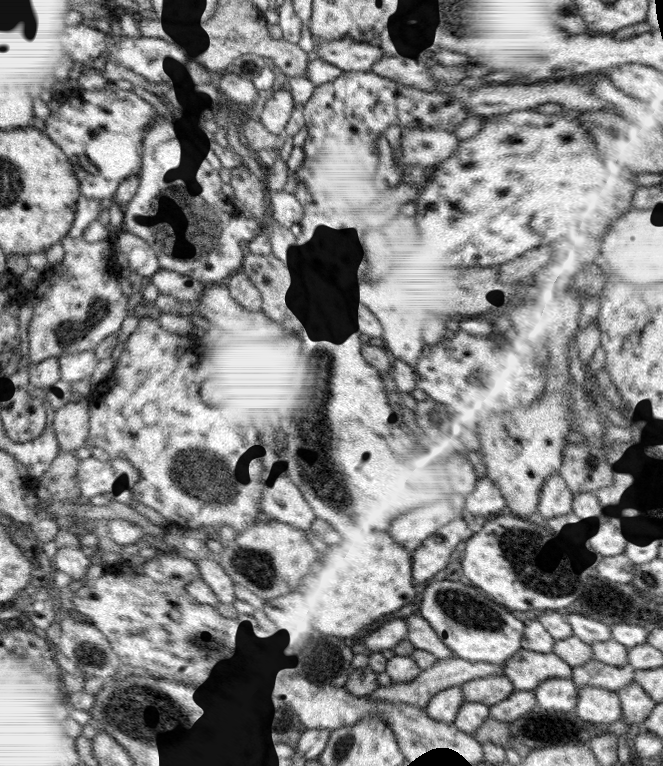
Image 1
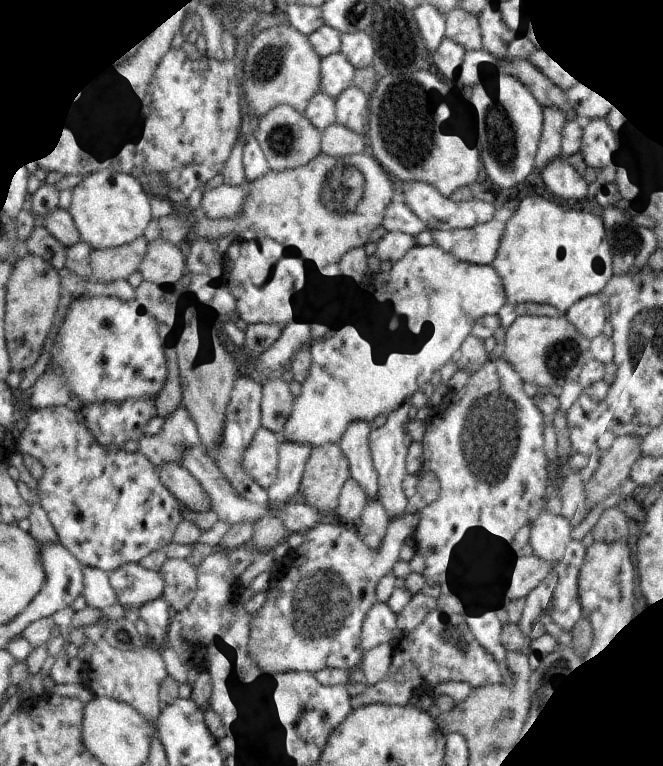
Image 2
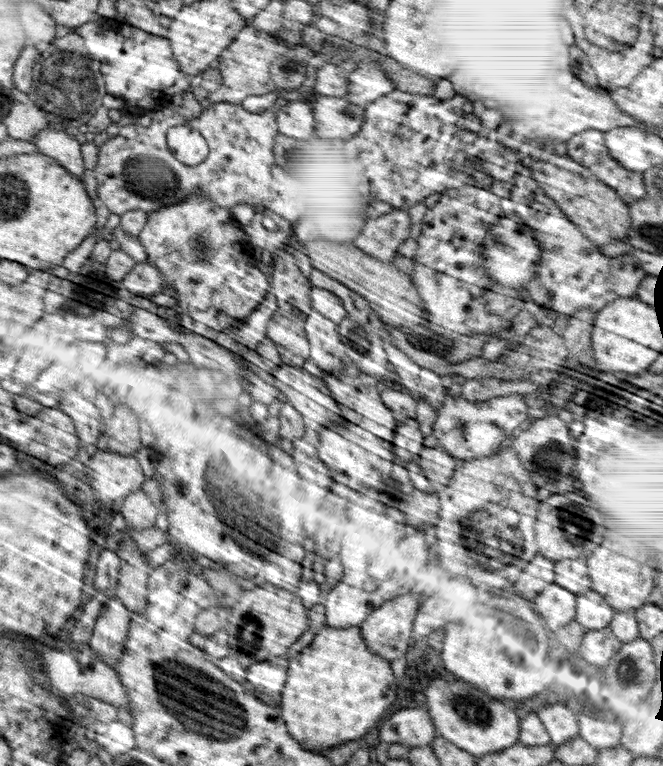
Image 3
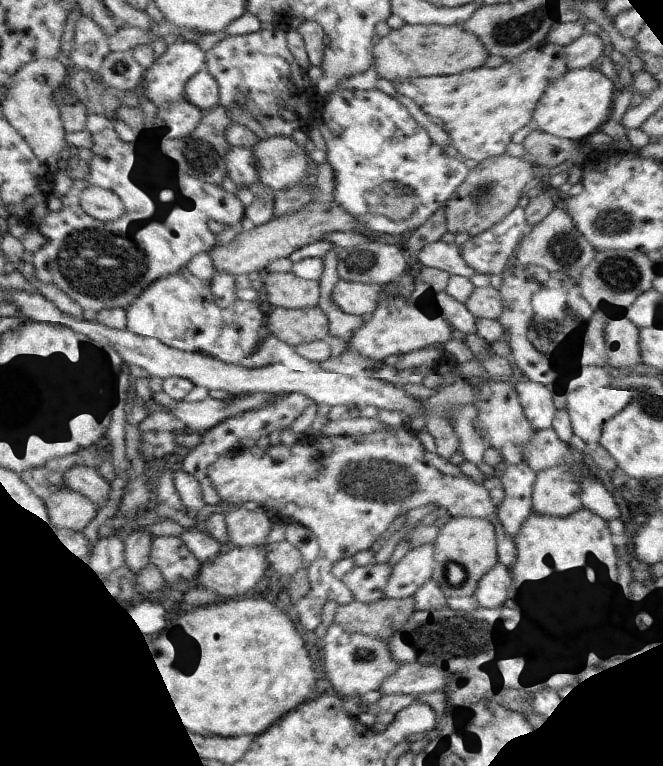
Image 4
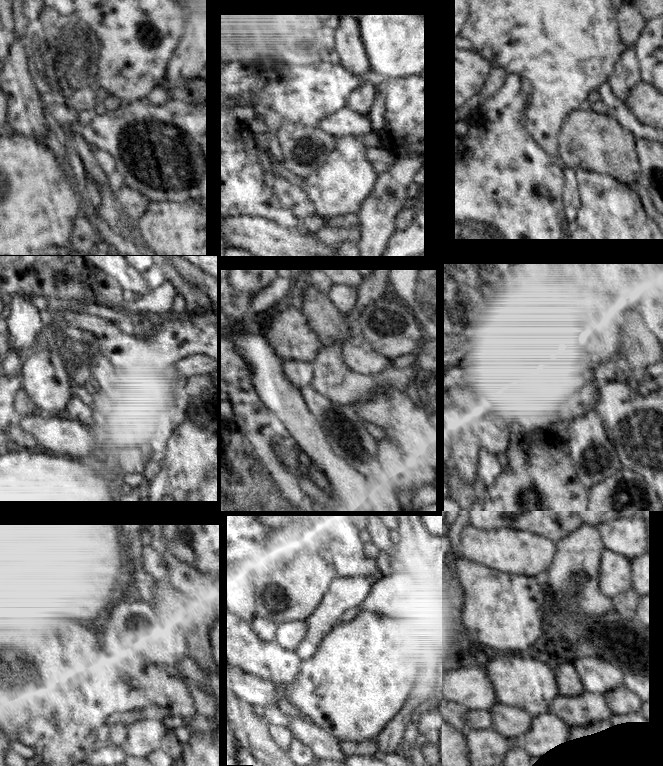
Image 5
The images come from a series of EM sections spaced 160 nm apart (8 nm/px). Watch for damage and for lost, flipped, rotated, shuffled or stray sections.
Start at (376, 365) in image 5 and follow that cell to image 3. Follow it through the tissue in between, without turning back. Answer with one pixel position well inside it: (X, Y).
(324, 339)

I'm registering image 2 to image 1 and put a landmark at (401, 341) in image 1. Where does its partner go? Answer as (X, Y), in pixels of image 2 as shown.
(270, 358)

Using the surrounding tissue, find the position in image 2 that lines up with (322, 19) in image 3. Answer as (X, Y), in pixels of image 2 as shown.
(56, 652)

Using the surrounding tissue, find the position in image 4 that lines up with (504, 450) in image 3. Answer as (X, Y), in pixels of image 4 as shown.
(524, 252)

